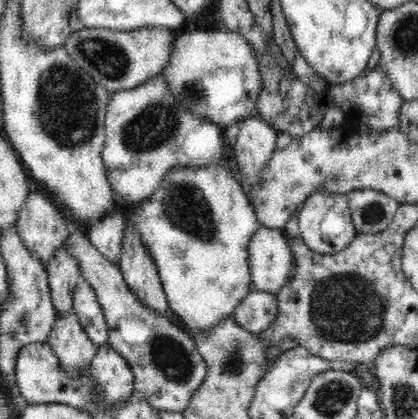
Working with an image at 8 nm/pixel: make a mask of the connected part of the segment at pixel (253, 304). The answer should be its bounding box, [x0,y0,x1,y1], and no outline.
[233,289,278,333]

